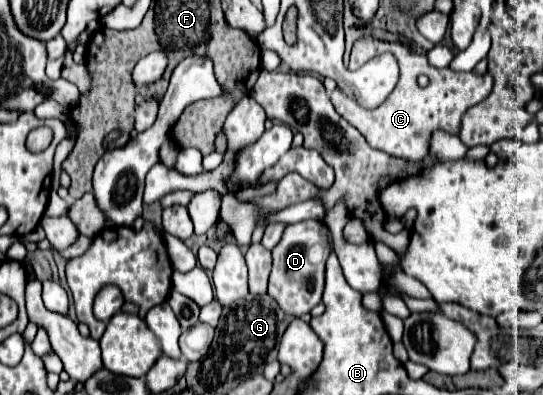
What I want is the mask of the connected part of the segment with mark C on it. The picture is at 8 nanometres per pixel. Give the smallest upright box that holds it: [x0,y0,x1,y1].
[332,36,492,160]

